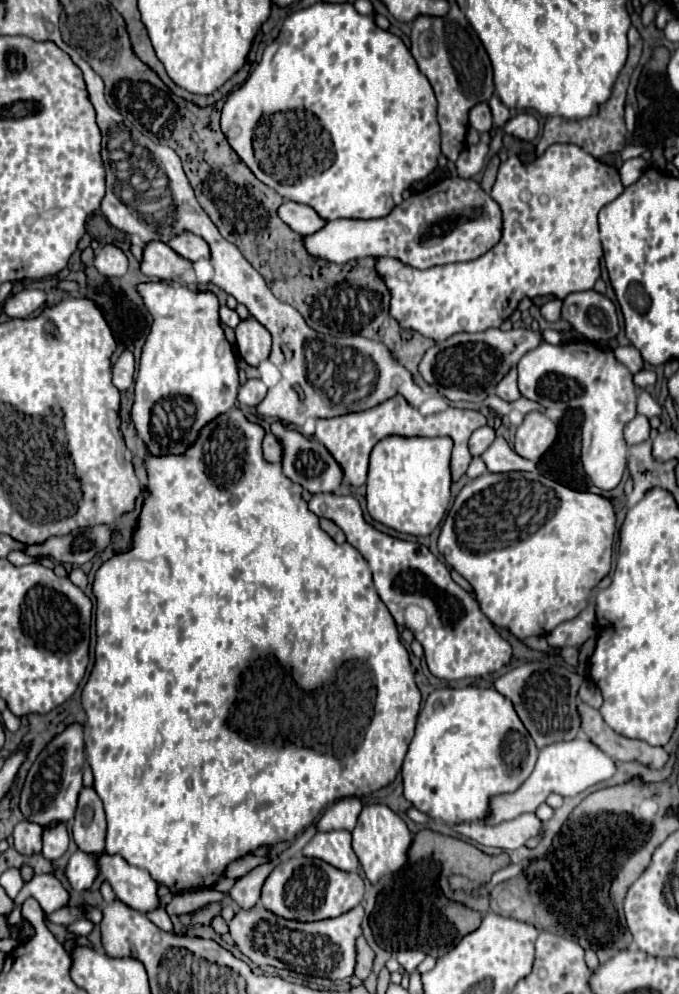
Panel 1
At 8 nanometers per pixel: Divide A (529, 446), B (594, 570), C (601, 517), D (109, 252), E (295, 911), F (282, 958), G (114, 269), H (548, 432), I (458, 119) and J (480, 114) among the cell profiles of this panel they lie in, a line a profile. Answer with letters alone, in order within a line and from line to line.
A H
B C
D G
E
F
I
J

